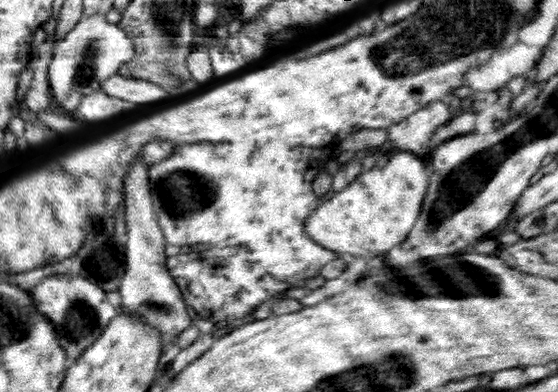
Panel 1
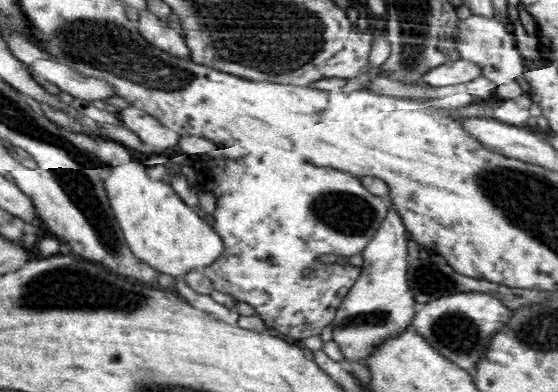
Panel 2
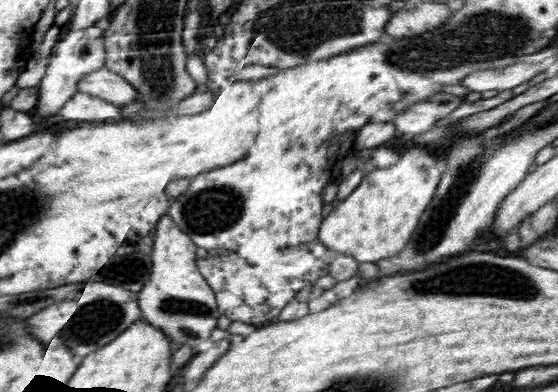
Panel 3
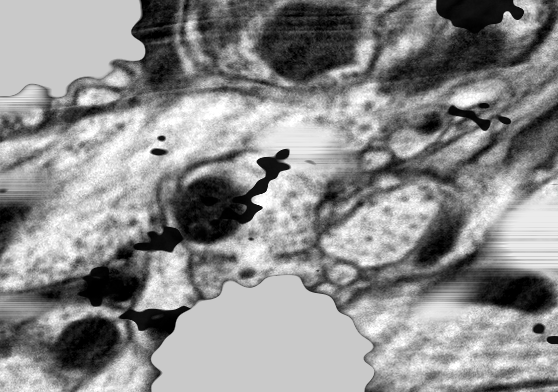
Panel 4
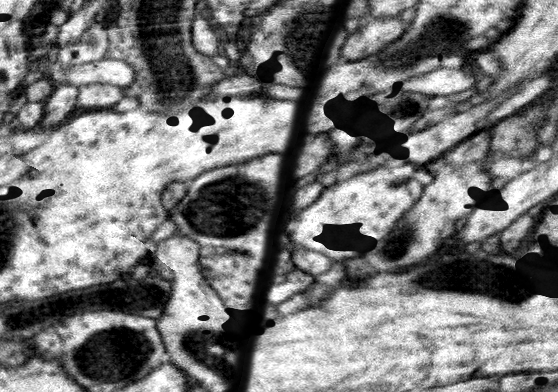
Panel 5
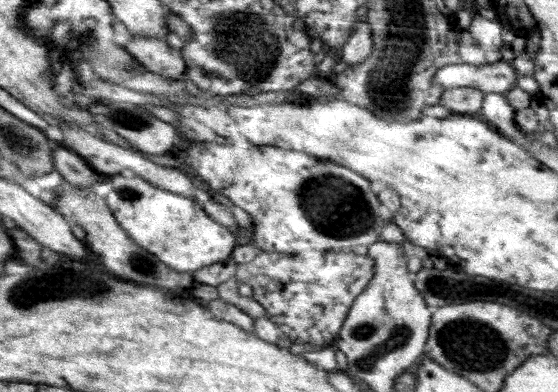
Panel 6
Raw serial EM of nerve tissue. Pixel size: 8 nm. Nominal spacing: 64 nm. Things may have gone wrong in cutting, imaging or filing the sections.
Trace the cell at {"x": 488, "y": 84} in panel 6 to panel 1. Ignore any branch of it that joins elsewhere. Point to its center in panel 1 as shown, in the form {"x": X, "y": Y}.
{"x": 134, "y": 90}

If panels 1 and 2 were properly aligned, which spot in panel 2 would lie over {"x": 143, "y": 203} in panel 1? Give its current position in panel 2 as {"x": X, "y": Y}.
{"x": 390, "y": 227}

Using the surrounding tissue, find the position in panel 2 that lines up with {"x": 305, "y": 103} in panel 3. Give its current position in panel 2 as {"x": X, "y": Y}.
{"x": 267, "y": 118}

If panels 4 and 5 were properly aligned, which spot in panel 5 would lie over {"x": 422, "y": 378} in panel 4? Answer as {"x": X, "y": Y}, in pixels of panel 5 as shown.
{"x": 409, "y": 371}

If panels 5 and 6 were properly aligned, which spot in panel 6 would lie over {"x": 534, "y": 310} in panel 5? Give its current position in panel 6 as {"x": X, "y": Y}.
{"x": 5, "y": 318}

